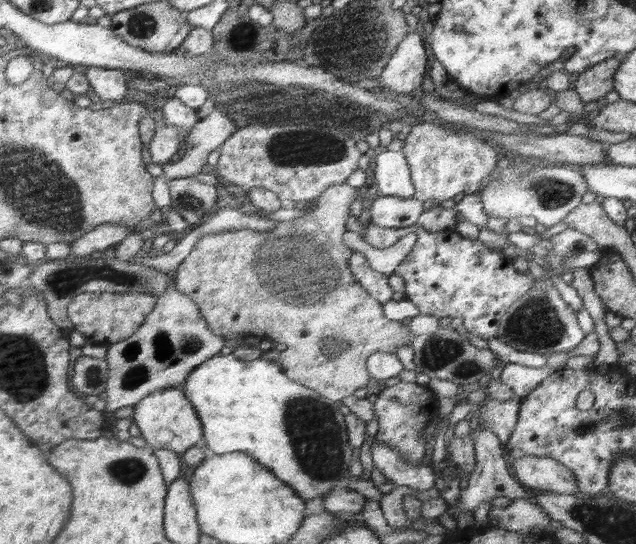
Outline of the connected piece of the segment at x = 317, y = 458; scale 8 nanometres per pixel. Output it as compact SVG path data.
M220 353L210 357L208 361L200 363L194 371L188 377L186 381L177 387L184 390L184 394L187 395L188 399L191 400L192 406L196 407L200 419L203 422L203 438L206 447L212 450L215 455L224 455L230 452L246 452L254 460L258 461L260 464L264 463L264 466L275 473L276 477L283 481L287 487L292 488L296 495L304 501L308 499L314 499L318 495L327 495L330 491L336 489L346 489L348 490L348 469L352 465L352 455L354 455L354 449L350 447L351 443L348 443L348 435L346 435L346 425L344 425L344 415L340 413L341 409L338 409L338 403L326 397L320 395L319 392L314 391L312 388L304 387L301 383L296 383L289 377L283 370L281 365L277 365L276 361L267 360L264 357L260 357L257 360L242 360L236 359L236 355L228 354L222 355Z

